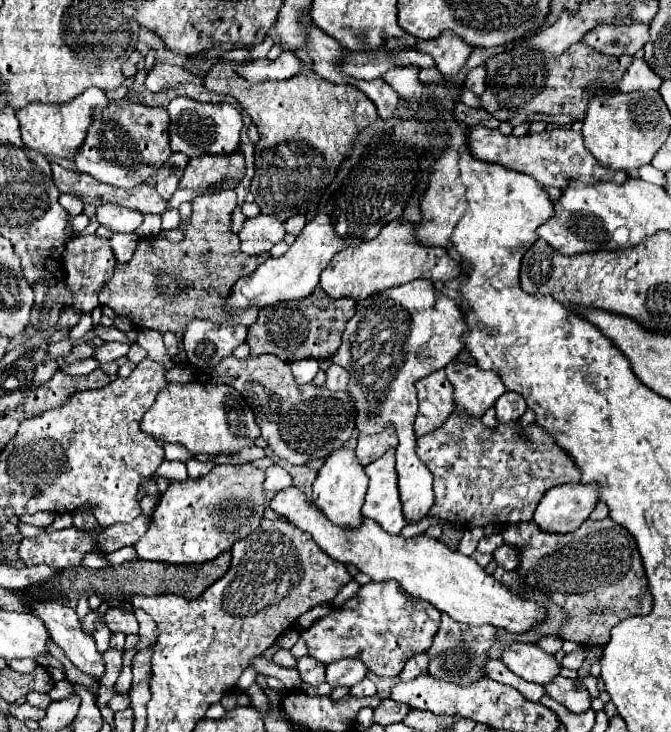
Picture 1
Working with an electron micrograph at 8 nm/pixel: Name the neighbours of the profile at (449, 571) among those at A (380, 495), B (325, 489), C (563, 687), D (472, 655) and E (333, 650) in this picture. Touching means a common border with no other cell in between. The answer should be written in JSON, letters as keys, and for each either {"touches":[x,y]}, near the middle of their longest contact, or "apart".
{"A":{"touches":[380,525]},"B":{"touches":[332,521]},"C":"apart","D":{"touches":[465,622]},"E":{"touches":[408,593]}}

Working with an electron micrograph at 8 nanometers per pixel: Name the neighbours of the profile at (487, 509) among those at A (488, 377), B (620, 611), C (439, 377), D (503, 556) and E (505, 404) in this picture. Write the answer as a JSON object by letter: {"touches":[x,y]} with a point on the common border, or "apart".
{"A":{"touches":[467,413]},"B":{"touches":[517,522]},"C":{"touches":[438,426]},"D":"apart","E":{"touches":[509,420]}}

